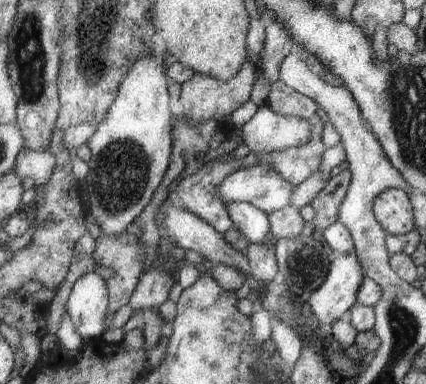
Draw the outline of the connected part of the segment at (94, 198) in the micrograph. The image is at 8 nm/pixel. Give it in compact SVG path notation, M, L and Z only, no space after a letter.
M159 46L159 48L143 54L139 61L131 66L131 70L127 72L127 77L119 88L118 98L107 112L107 118L101 122L96 133L88 140L88 146L92 152L89 161L91 172L87 174L83 188L89 193L89 211L101 224L103 235L107 234L111 238L126 235L127 228L134 227L141 212L147 208L148 204L151 204L155 190L159 188L165 172L171 166L171 154L173 154L173 136L171 134L173 134L176 116L171 110L171 94L169 94L168 88L171 81L162 57Z

